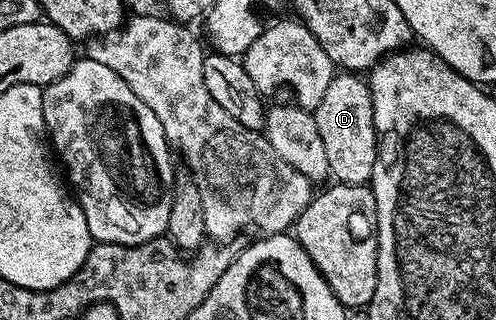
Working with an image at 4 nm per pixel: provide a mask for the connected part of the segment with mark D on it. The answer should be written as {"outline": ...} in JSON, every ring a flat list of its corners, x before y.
{"outline":[[335,73,332,84,324,91,324,100,313,110,320,140,324,140,324,152,328,155,331,175,337,176,346,162,354,166,358,174,346,174,340,178,344,186,365,186,373,179,376,160,380,157,380,135,374,127,374,105,370,100,370,88,357,73]]}

